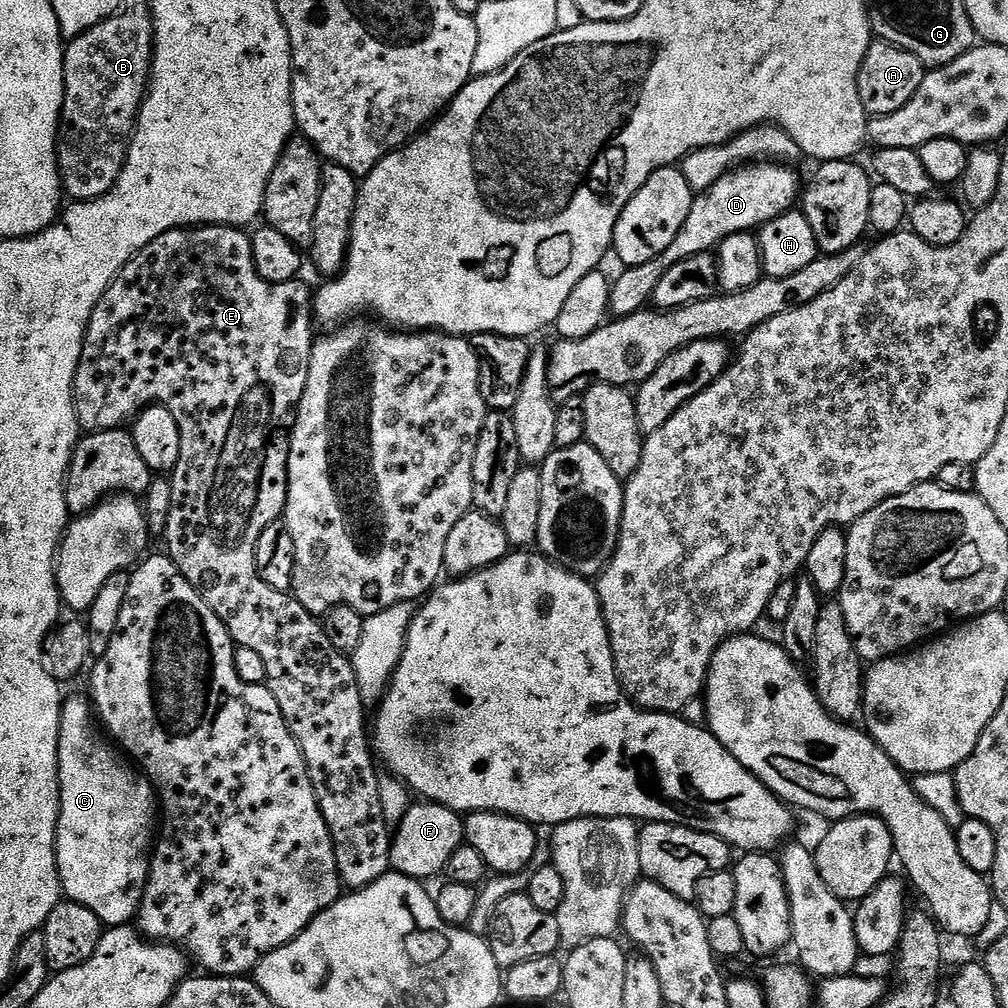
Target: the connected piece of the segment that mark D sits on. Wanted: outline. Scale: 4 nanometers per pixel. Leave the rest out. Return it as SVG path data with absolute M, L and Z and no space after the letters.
M754 162L732 169L706 191L699 193L691 204L686 225L678 232L670 246L658 257L638 267L627 267L619 278L613 281L611 306L613 317L632 316L641 311L650 301L658 282L671 267L696 253L713 251L730 234L755 231L782 213L793 209L795 198L800 194L797 174L787 165L778 162Z

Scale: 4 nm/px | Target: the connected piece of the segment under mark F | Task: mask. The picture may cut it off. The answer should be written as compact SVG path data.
M416 802L406 810L399 824L395 825L392 836L391 867L421 882L428 882L431 876L445 871L450 862L450 854L465 843L464 822L461 813L452 808L431 802Z

